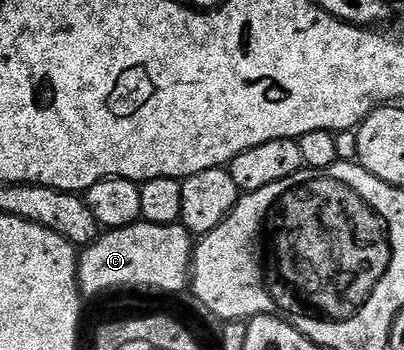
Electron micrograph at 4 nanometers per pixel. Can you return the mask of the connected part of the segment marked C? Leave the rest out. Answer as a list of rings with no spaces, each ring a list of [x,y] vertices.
[[[136,222],[104,231],[78,253],[79,290],[84,297],[103,296],[118,288],[152,288],[155,292],[187,292],[191,283],[193,237],[182,223]]]

